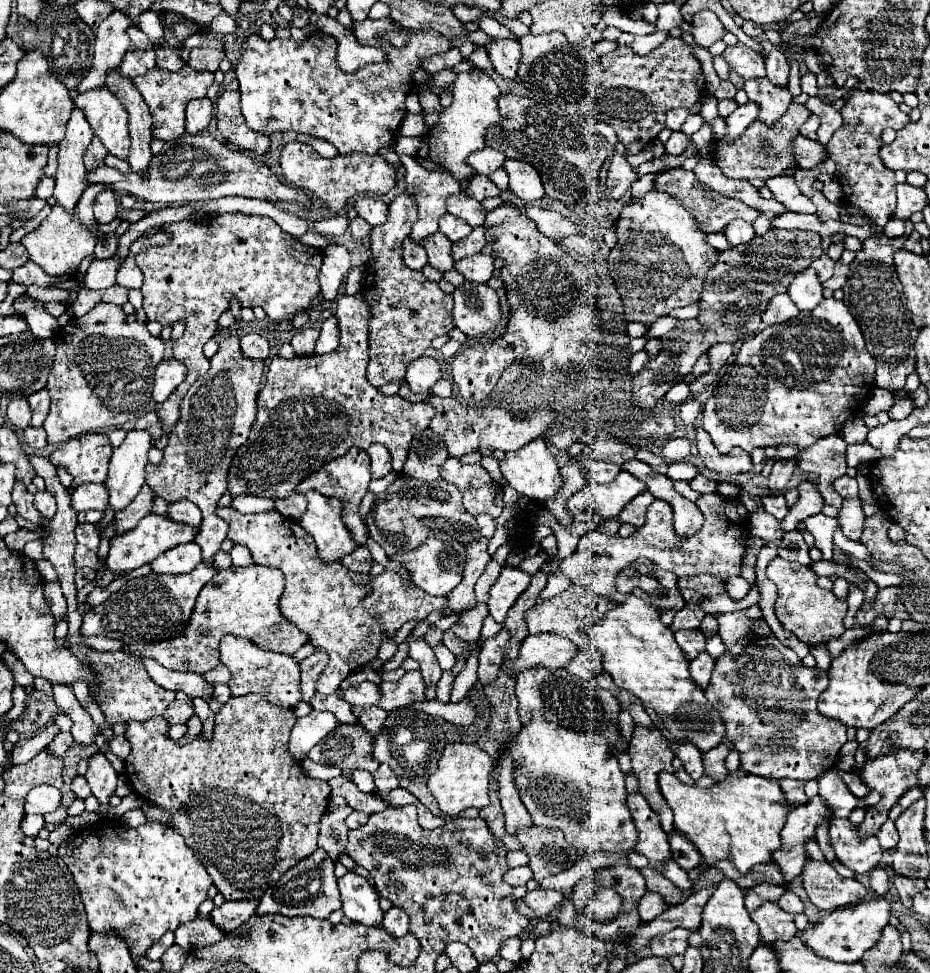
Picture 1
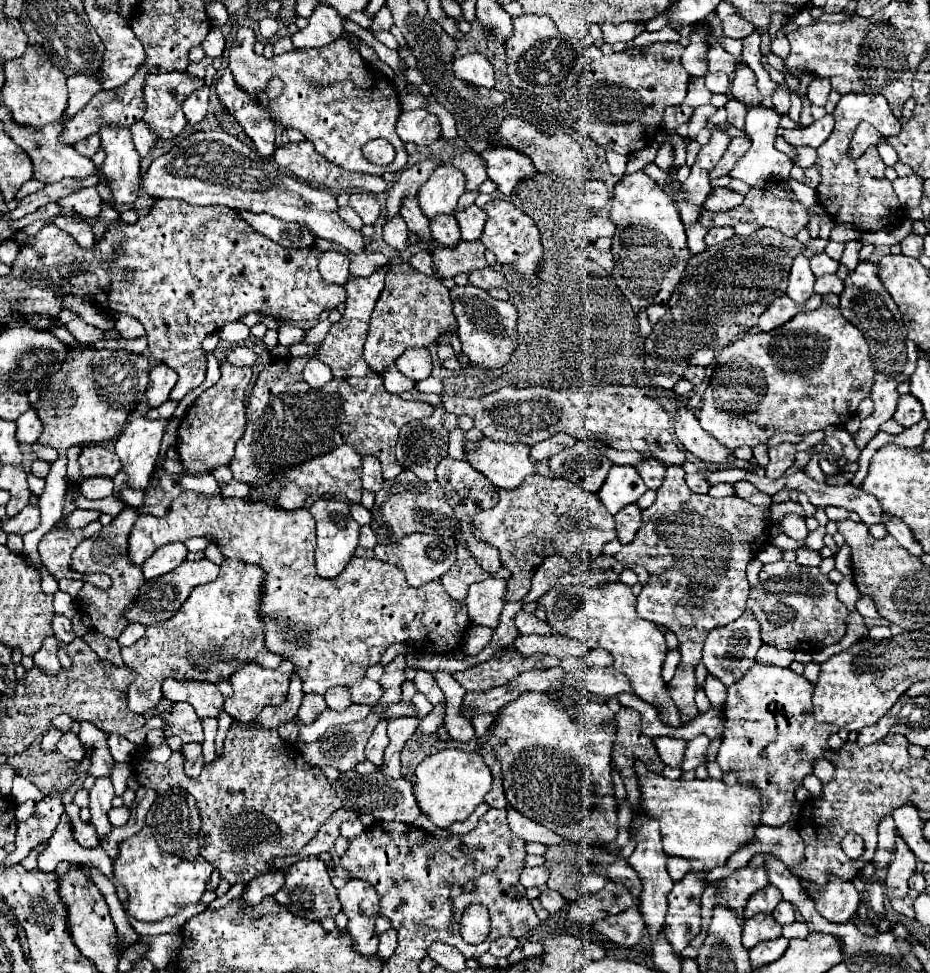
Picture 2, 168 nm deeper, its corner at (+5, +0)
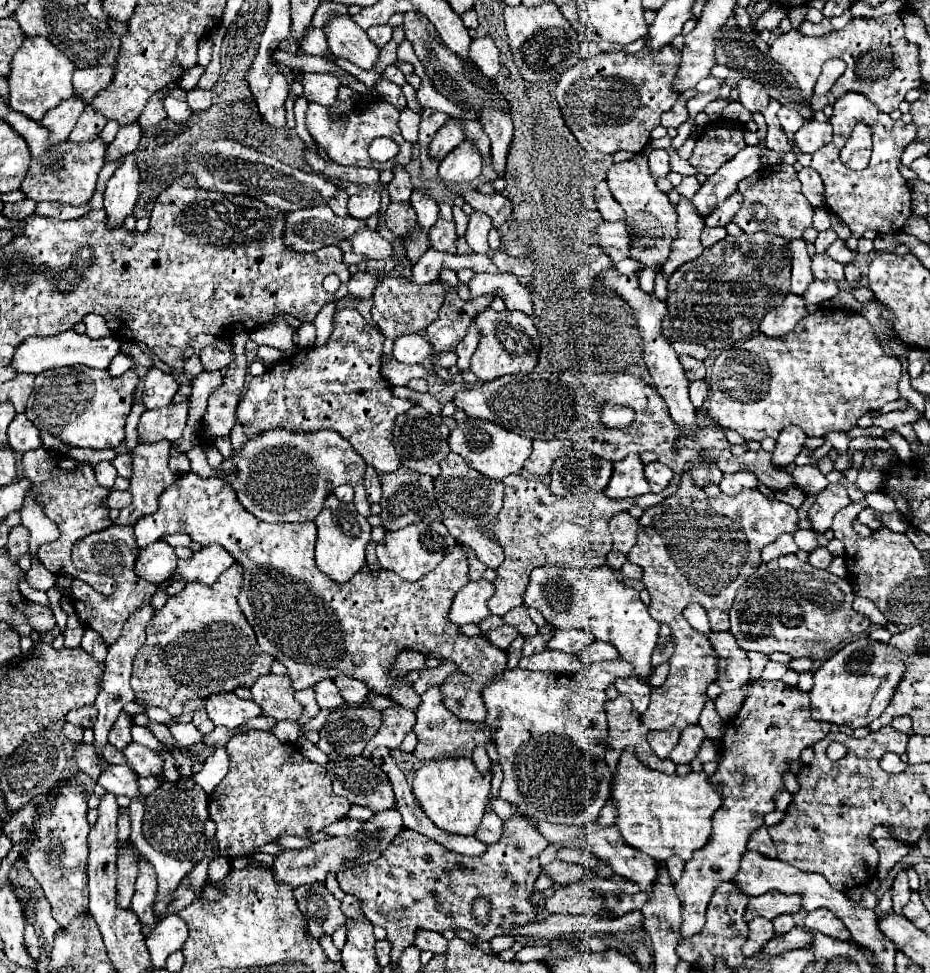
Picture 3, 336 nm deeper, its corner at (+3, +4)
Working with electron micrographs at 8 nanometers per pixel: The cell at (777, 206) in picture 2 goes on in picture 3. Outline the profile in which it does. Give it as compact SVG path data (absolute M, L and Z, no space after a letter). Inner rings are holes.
M785 163L769 165L769 169L761 169L755 175L743 179L737 189L743 196L743 205L733 221L745 233L763 231L791 241L791 239L801 239L803 231L811 227L813 207L801 193L801 181L797 179L797 171L793 169L793 165Z

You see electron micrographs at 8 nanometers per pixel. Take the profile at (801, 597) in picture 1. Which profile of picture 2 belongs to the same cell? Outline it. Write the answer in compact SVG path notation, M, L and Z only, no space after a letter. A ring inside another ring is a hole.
M787 561L763 565L759 585L751 589L747 609L755 611L765 643L773 643L779 649L809 653L839 643L845 635L845 619L849 613L847 607L837 599L835 583L831 583L827 575L819 571L819 567L803 567Z

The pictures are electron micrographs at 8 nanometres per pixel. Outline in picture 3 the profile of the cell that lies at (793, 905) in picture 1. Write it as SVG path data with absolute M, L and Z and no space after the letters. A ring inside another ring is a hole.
M785 915L779 919L773 919L773 927L775 927L775 935L783 935L783 933L791 931L795 927L795 923L793 923L791 915Z

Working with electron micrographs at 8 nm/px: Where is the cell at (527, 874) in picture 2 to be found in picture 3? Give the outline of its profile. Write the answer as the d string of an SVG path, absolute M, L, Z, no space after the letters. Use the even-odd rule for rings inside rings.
M555 859L547 867L543 867L543 871L553 879L553 883L559 883L559 885L567 885L567 883L573 883L573 881L579 881L585 877L583 865L567 863L567 861L559 861L559 859Z

